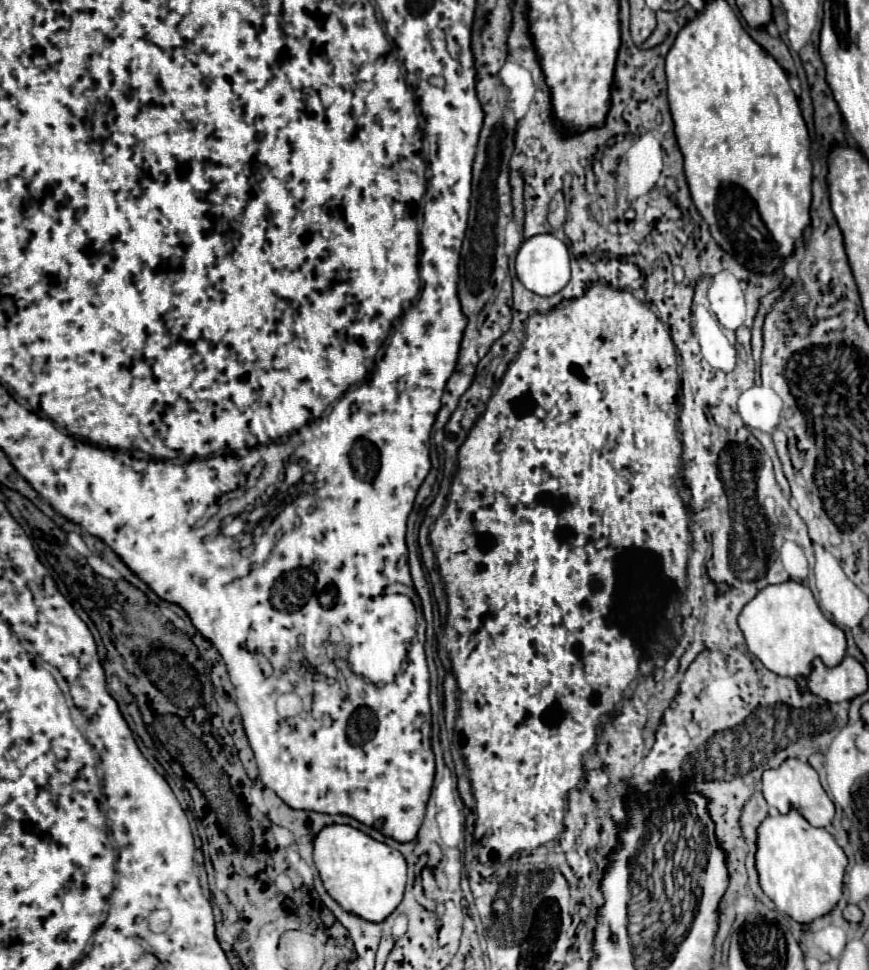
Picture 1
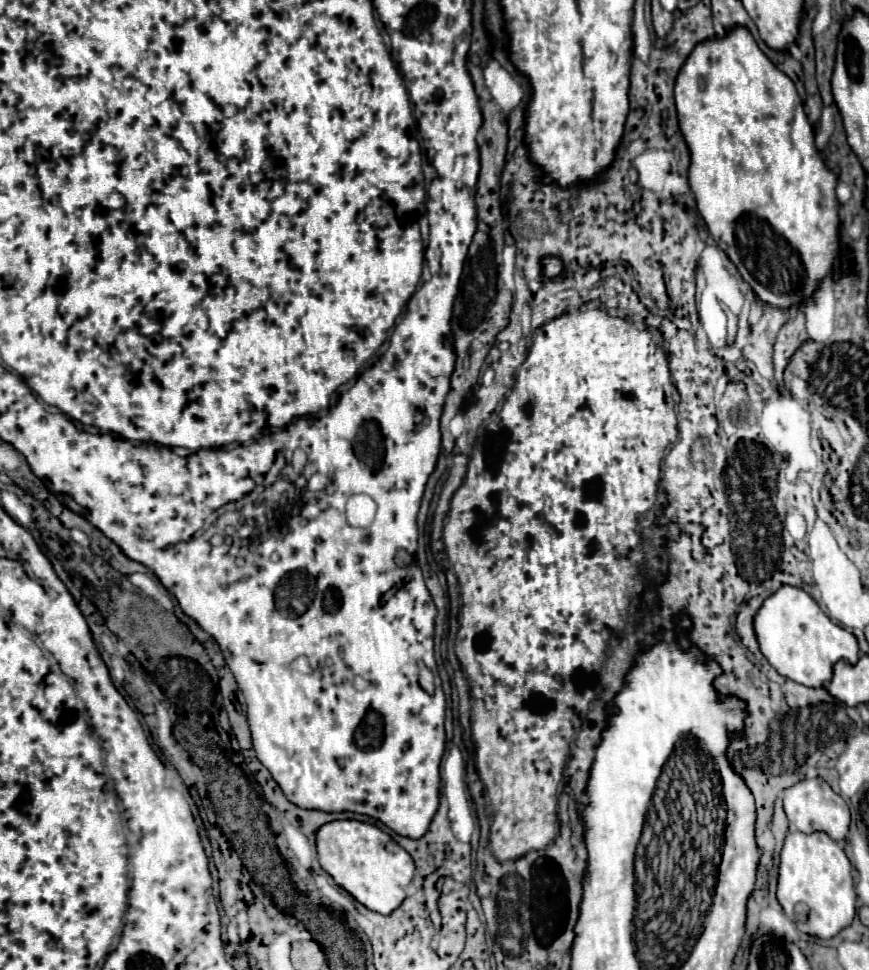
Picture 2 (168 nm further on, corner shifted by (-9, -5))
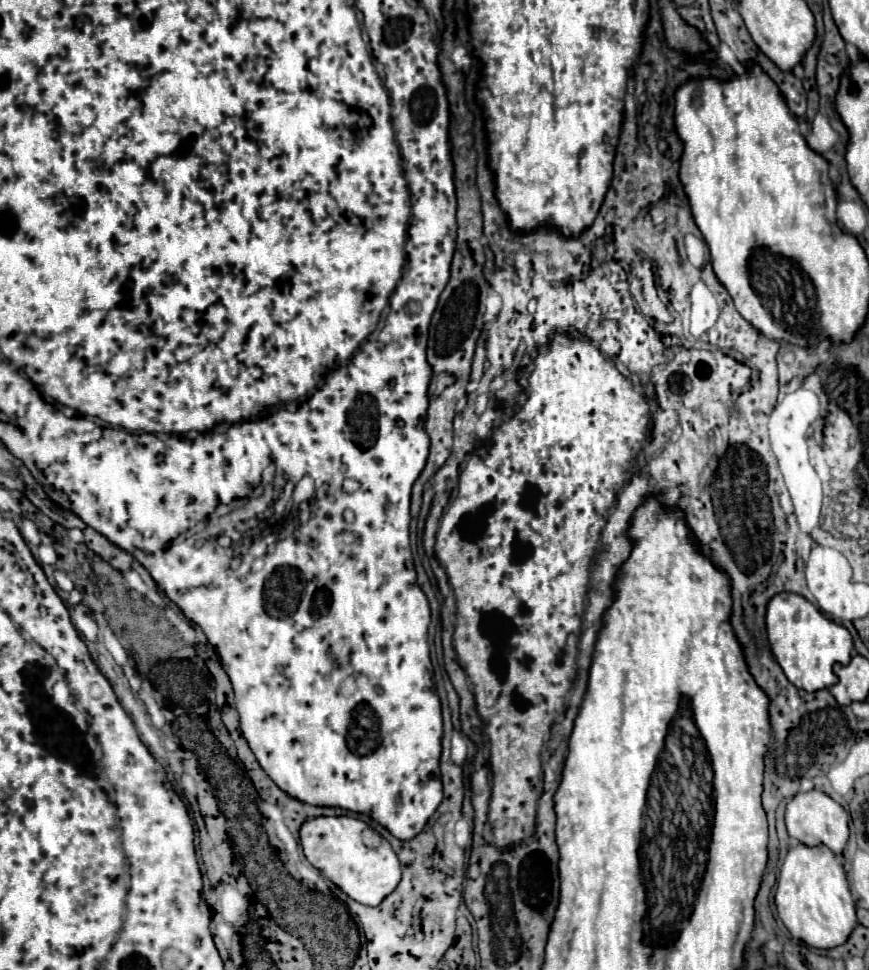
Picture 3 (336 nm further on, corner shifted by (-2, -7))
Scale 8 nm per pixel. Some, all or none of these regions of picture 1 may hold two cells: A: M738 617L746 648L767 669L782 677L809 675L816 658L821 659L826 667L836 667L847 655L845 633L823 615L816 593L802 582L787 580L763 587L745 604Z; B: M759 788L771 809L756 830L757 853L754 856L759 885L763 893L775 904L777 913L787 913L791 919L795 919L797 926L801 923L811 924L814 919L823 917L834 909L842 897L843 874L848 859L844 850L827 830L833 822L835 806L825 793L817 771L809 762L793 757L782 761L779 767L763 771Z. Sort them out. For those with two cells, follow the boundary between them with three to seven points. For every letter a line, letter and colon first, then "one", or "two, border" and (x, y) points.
A: one
B: two, border (771, 810), (784, 813), (793, 807), (811, 824), (826, 828)

